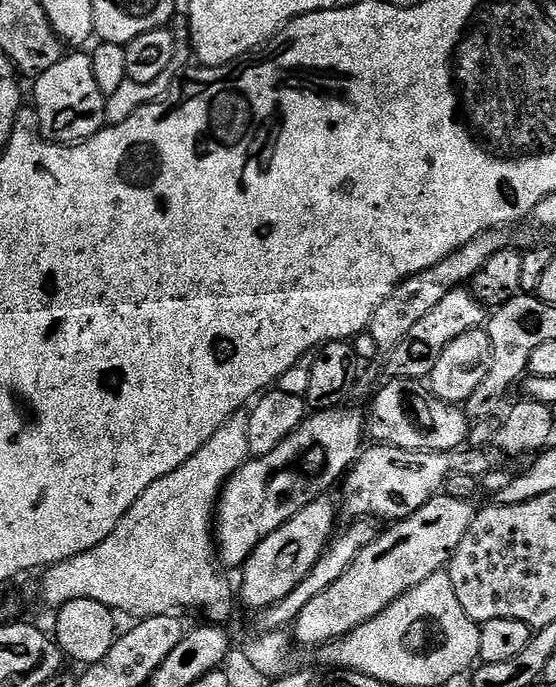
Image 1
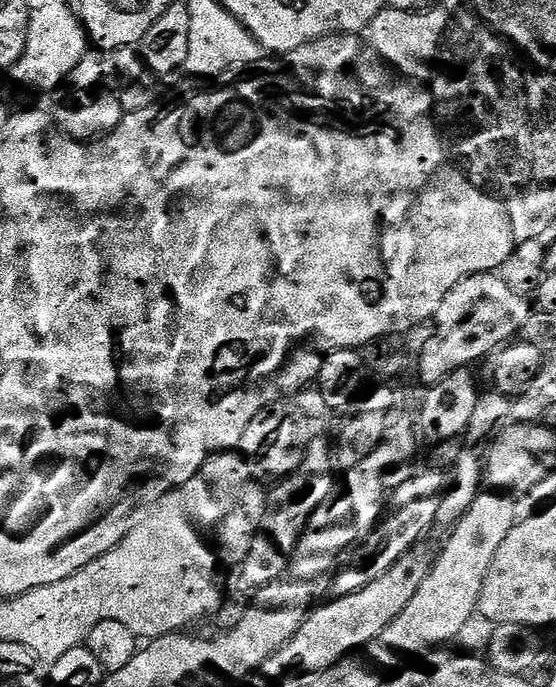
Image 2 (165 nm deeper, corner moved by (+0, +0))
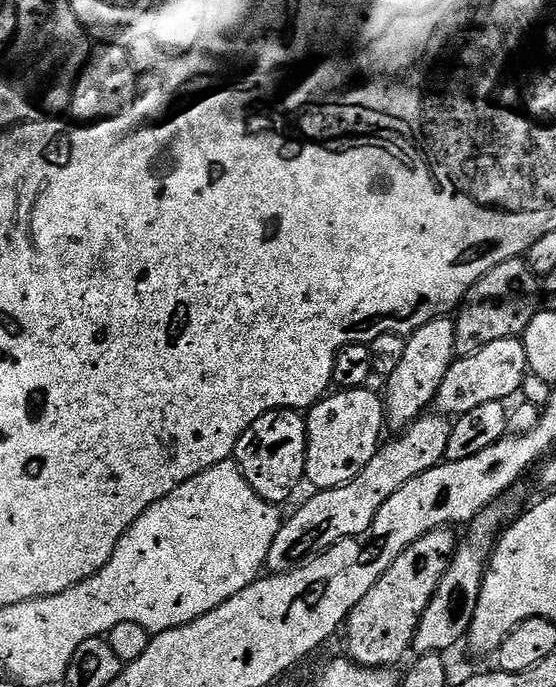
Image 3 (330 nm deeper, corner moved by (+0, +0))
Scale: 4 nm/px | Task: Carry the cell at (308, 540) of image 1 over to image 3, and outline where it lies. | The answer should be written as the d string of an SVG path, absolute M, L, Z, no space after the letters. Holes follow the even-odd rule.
M439 316L414 330L405 340L408 341L404 344L404 353L388 376L388 396L383 397L387 427L395 430L403 430L414 423L427 409L424 407L435 401L442 378L446 378L446 370L450 370L453 360L457 359L456 321Z

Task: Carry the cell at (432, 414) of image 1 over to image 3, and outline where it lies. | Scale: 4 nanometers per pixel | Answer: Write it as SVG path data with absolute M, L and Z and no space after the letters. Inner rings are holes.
M365 386L336 390L307 409L308 453L304 474L313 489L337 488L350 482L374 458L382 443L380 435L386 432L386 409L383 399L370 389Z

